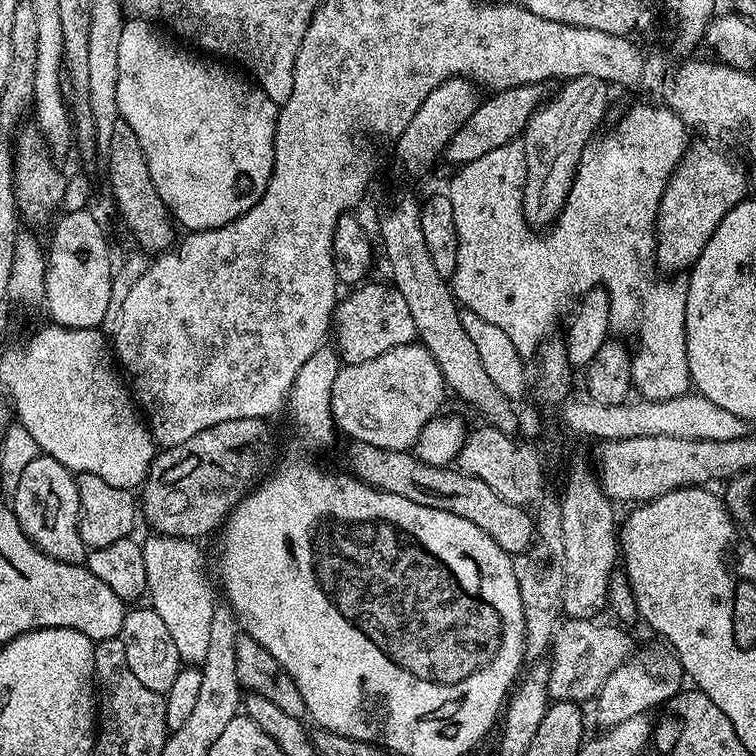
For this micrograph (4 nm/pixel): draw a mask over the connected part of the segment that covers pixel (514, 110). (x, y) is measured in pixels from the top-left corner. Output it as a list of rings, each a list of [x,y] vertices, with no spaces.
[[[523,84],[493,91],[489,100],[488,97],[481,99],[474,114],[470,114],[470,118],[462,122],[454,138],[450,138],[442,153],[443,159],[448,159],[452,166],[469,164],[482,158],[482,154],[490,154],[490,150],[498,146],[506,146],[523,137],[528,119],[540,109],[541,104],[545,103],[544,90],[546,90],[544,84]]]

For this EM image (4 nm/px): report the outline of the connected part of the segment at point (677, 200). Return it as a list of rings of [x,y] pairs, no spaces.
[[[708,142],[703,143],[693,143],[685,152],[684,157],[673,170],[672,177],[668,180],[666,190],[662,194],[662,202],[658,206],[655,263],[661,269],[664,267],[666,271],[672,272],[668,274],[680,274],[691,269],[702,254],[702,250],[706,250],[706,242],[710,242],[714,230],[718,230],[718,222],[722,222],[722,218],[726,218],[728,211],[735,204],[741,204],[750,192],[749,173],[743,167],[740,169],[730,157],[723,156],[716,146]]]

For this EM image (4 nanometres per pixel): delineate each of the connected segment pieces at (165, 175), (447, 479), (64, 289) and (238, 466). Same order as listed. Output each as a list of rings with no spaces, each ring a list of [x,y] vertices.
[[[143,18],[125,19],[122,38],[118,41],[117,110],[119,119],[128,123],[130,130],[134,130],[138,143],[142,145],[142,154],[146,154],[148,177],[151,178],[156,193],[162,198],[173,221],[179,227],[181,224],[182,227],[188,228],[184,230],[189,233],[205,232],[211,228],[226,226],[230,222],[234,222],[234,218],[244,216],[250,210],[250,206],[254,206],[254,202],[258,202],[258,198],[262,198],[262,194],[270,182],[270,174],[274,166],[274,134],[276,133],[278,106],[255,83],[249,82],[247,79],[239,80],[234,73],[227,72],[220,64],[207,64],[206,61],[199,60],[198,57],[191,56],[188,52],[183,52],[178,45],[171,44],[163,34],[165,35],[153,21]]]
[[[349,443],[347,471],[364,484],[390,494],[398,494],[398,498],[406,498],[410,502],[418,502],[418,506],[430,506],[438,510],[446,510],[450,514],[458,514],[458,518],[466,518],[466,522],[474,522],[478,530],[486,530],[502,550],[509,554],[526,552],[532,544],[534,535],[534,516],[527,507],[510,502],[498,494],[491,486],[486,486],[482,478],[474,478],[460,471],[459,467],[439,468],[422,462],[411,451],[386,450],[362,444]]]
[[[83,208],[64,212],[55,221],[52,230],[52,245],[48,244],[46,248],[47,272],[43,307],[48,308],[47,319],[62,328],[99,329],[106,314],[106,306],[110,306],[114,271],[114,260],[112,262],[112,252],[108,249],[104,228],[92,210]]]
[[[230,418],[230,422],[218,422],[218,426],[210,426],[194,434],[194,438],[186,438],[186,442],[178,446],[157,451],[156,459],[152,461],[148,476],[138,492],[138,508],[143,523],[145,520],[152,527],[151,531],[161,536],[180,536],[193,541],[210,535],[215,528],[217,531],[241,498],[257,487],[260,472],[269,471],[268,459],[276,452],[276,440],[268,424],[267,419]]]

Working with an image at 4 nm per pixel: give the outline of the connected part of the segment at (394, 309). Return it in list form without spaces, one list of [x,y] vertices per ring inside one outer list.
[[[364,282],[359,285],[348,297],[337,303],[332,313],[331,331],[334,333],[334,347],[340,353],[344,364],[370,362],[370,358],[378,358],[378,354],[386,354],[386,350],[394,350],[394,346],[411,344],[417,339],[414,317],[410,314],[410,306],[406,306],[406,298],[398,294],[398,290],[391,283],[370,284]]]

